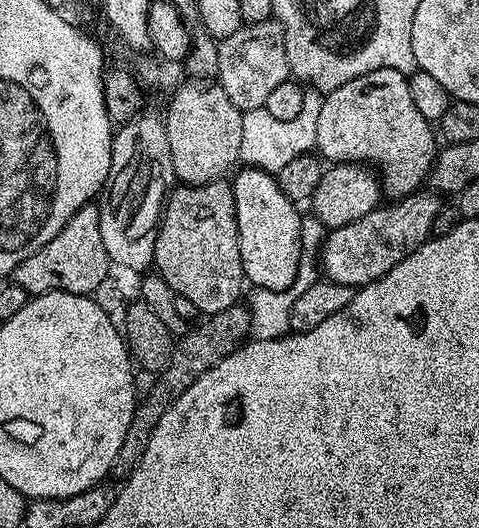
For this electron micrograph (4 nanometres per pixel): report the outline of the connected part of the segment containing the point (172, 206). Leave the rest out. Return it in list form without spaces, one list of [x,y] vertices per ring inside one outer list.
[[[219,179],[203,185],[179,184],[166,198],[158,234],[155,239],[153,268],[168,283],[175,297],[188,299],[199,314],[219,313],[239,304],[242,285],[247,284],[246,272],[240,259],[240,239],[236,227],[236,199],[234,187],[229,180]]]

